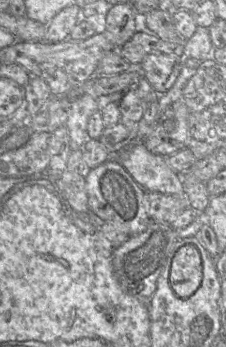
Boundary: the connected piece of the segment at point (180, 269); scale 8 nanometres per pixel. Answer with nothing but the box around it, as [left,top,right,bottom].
[169,245,203,298]

